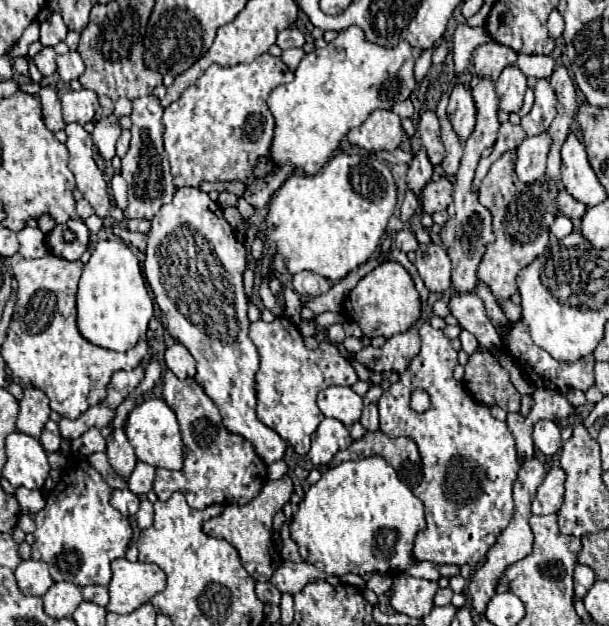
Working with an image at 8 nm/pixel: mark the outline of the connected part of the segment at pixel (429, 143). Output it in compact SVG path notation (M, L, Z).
M434 112L422 114L422 118L418 122L418 134L422 138L422 146L426 148L432 166L440 166L446 156L446 150L440 140L440 124L438 124L438 118Z

